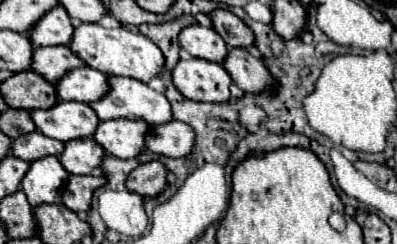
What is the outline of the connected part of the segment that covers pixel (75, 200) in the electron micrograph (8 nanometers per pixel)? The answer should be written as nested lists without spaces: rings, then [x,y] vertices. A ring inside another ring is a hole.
[[[71,176],[67,188],[61,194],[61,200],[73,212],[87,212],[91,206],[93,192],[105,182],[105,176]]]

